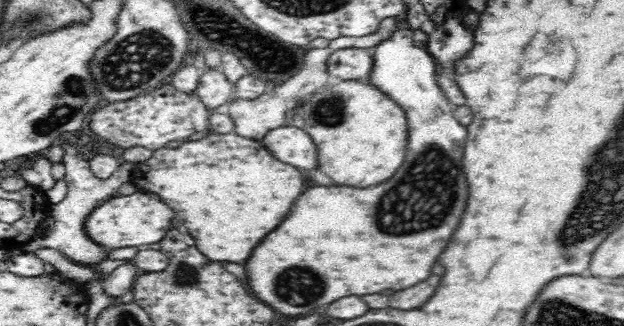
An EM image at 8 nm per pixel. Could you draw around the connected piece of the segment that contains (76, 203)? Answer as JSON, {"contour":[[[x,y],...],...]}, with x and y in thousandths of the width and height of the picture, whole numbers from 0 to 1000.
{"contour":[[[111,426],[101,429],[95,439],[95,448],[101,457],[101,479],[98,500],[104,515],[104,534],[101,555],[104,555],[104,574],[107,574],[107,595],[98,620],[85,623],[82,632],[82,650],[79,663],[87,675],[83,709],[74,724],[56,724],[50,736],[43,736],[38,748],[34,748],[29,761],[34,773],[54,776],[64,761],[83,761],[98,770],[106,779],[117,804],[123,810],[138,810],[139,816],[155,816],[165,798],[171,798],[168,779],[173,767],[155,752],[149,736],[143,733],[133,709],[133,681],[139,669],[139,656],[155,638],[160,626],[165,626],[170,613],[178,610],[178,601],[191,583],[191,571],[197,558],[207,558],[208,537],[213,528],[213,503],[199,494],[197,503],[189,509],[189,518],[181,531],[181,540],[162,552],[152,540],[152,531],[144,518],[144,494],[139,491],[136,472],[130,469],[122,442]]]}

